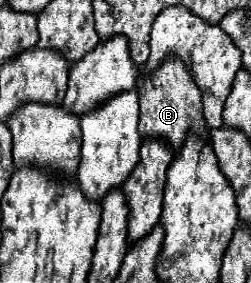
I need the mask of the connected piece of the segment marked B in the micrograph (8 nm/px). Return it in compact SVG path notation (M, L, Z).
M166 55L164 61L152 71L144 71L144 65L138 65L136 91L140 93L140 125L138 131L142 137L162 137L174 149L180 149L188 131L198 133L202 139L208 139L208 129L202 117L202 91L194 83L188 67L176 55Z

